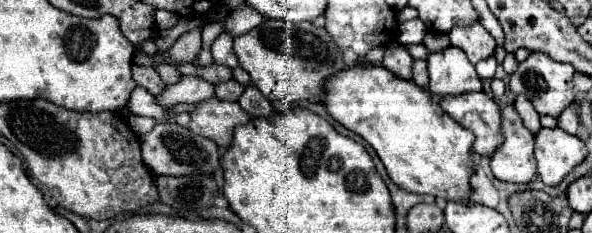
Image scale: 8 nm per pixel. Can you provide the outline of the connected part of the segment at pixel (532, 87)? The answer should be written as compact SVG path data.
M530 52L530 56L520 62L518 70L510 76L510 90L518 96L526 96L538 114L548 114L548 116L558 116L566 106L572 104L574 92L572 92L572 76L574 68L570 64L558 64L550 60L550 56L542 56L540 52Z

